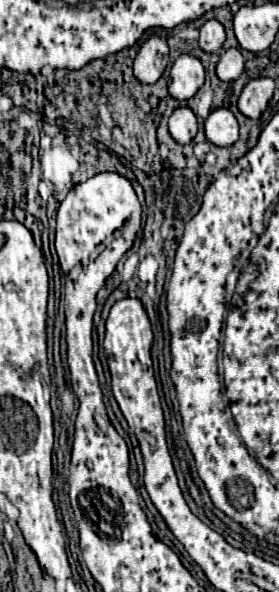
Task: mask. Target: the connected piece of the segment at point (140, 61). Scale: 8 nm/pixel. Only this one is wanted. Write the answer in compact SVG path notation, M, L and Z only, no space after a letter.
M151 35L135 55L133 73L141 83L155 83L169 63L167 43L159 35Z

